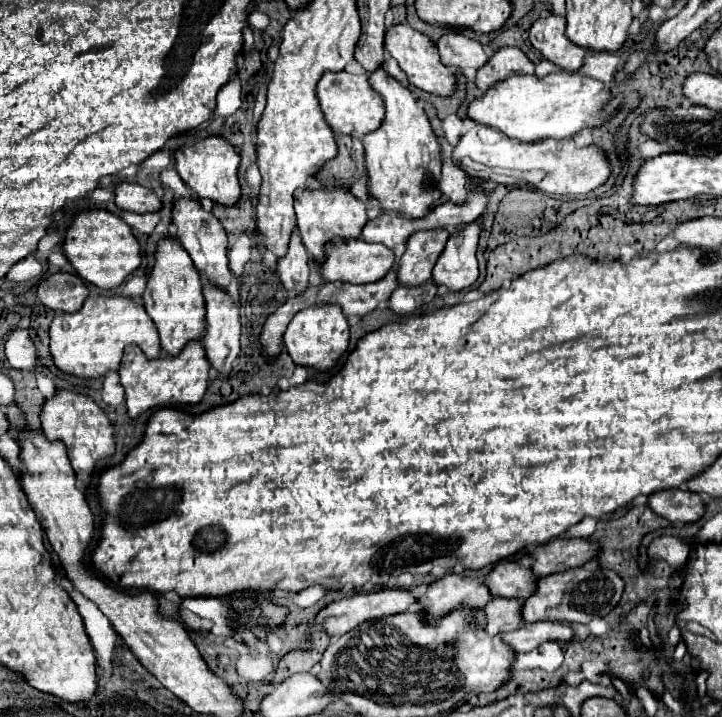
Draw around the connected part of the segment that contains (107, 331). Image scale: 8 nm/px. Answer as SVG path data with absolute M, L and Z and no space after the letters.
M106 293L98 297L98 303L82 305L80 311L56 315L50 323L50 353L58 369L82 377L102 377L110 369L118 369L124 347L136 343L146 355L158 357L160 339L154 321L144 311L142 305L136 305L130 297L118 293Z

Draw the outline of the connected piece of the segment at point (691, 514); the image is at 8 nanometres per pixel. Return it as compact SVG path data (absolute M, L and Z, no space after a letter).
M664 489L648 497L648 507L668 521L692 523L704 515L704 501L700 495L684 489Z

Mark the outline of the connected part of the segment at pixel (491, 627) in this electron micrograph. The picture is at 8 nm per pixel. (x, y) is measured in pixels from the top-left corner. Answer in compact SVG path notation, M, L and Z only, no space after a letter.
M490 599L486 607L482 609L486 615L486 633L498 635L502 631L514 631L520 627L522 619L518 619L518 611L522 609L522 603L518 599Z

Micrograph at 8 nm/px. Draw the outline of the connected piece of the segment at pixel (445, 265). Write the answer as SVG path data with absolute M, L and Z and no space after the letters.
M478 221L468 223L462 229L454 231L442 255L438 257L432 281L446 285L452 291L470 287L478 279L476 249L478 249L480 233L482 227Z

